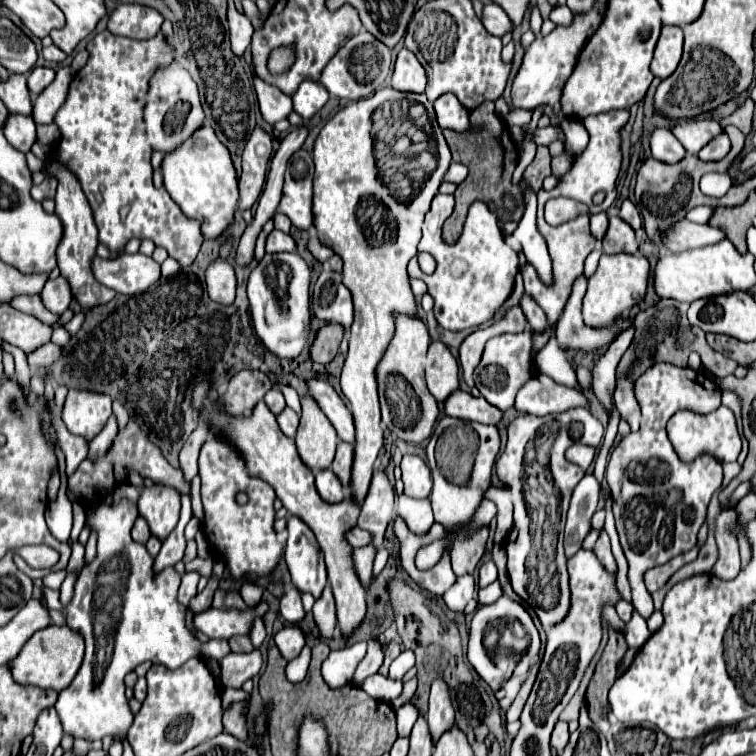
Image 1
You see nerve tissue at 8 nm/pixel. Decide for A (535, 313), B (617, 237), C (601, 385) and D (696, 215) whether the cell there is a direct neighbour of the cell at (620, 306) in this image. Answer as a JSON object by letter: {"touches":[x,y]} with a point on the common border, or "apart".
{"A":"apart","B":{"touches":[620,252]},"C":"apart","D":"apart"}

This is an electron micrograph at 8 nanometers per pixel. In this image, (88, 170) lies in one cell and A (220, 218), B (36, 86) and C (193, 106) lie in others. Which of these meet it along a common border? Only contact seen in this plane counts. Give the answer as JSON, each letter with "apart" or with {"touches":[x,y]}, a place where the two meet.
{"A":{"touches":[184,213]},"B":"apart","C":{"touches":[145,102]}}

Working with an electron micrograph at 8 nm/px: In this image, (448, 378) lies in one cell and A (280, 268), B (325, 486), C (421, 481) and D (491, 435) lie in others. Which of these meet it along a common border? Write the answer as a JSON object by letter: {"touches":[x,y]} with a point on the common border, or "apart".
{"A":"apart","B":"apart","C":"apart","D":"apart"}

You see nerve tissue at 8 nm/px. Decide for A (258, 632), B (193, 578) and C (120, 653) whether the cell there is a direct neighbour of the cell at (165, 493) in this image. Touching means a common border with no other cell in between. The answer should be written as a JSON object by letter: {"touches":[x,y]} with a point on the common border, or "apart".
{"A":"apart","B":"apart","C":{"touches":[137,508]}}

